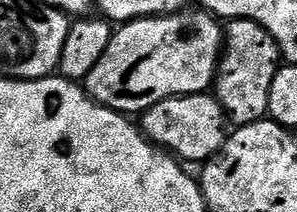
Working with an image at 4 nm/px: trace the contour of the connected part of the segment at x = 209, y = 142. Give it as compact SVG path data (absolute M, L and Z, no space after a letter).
M213 93L176 95L159 101L140 116L139 126L151 142L170 153L175 153L176 158L186 164L208 163L219 153L227 138L227 116L221 108L221 102Z

